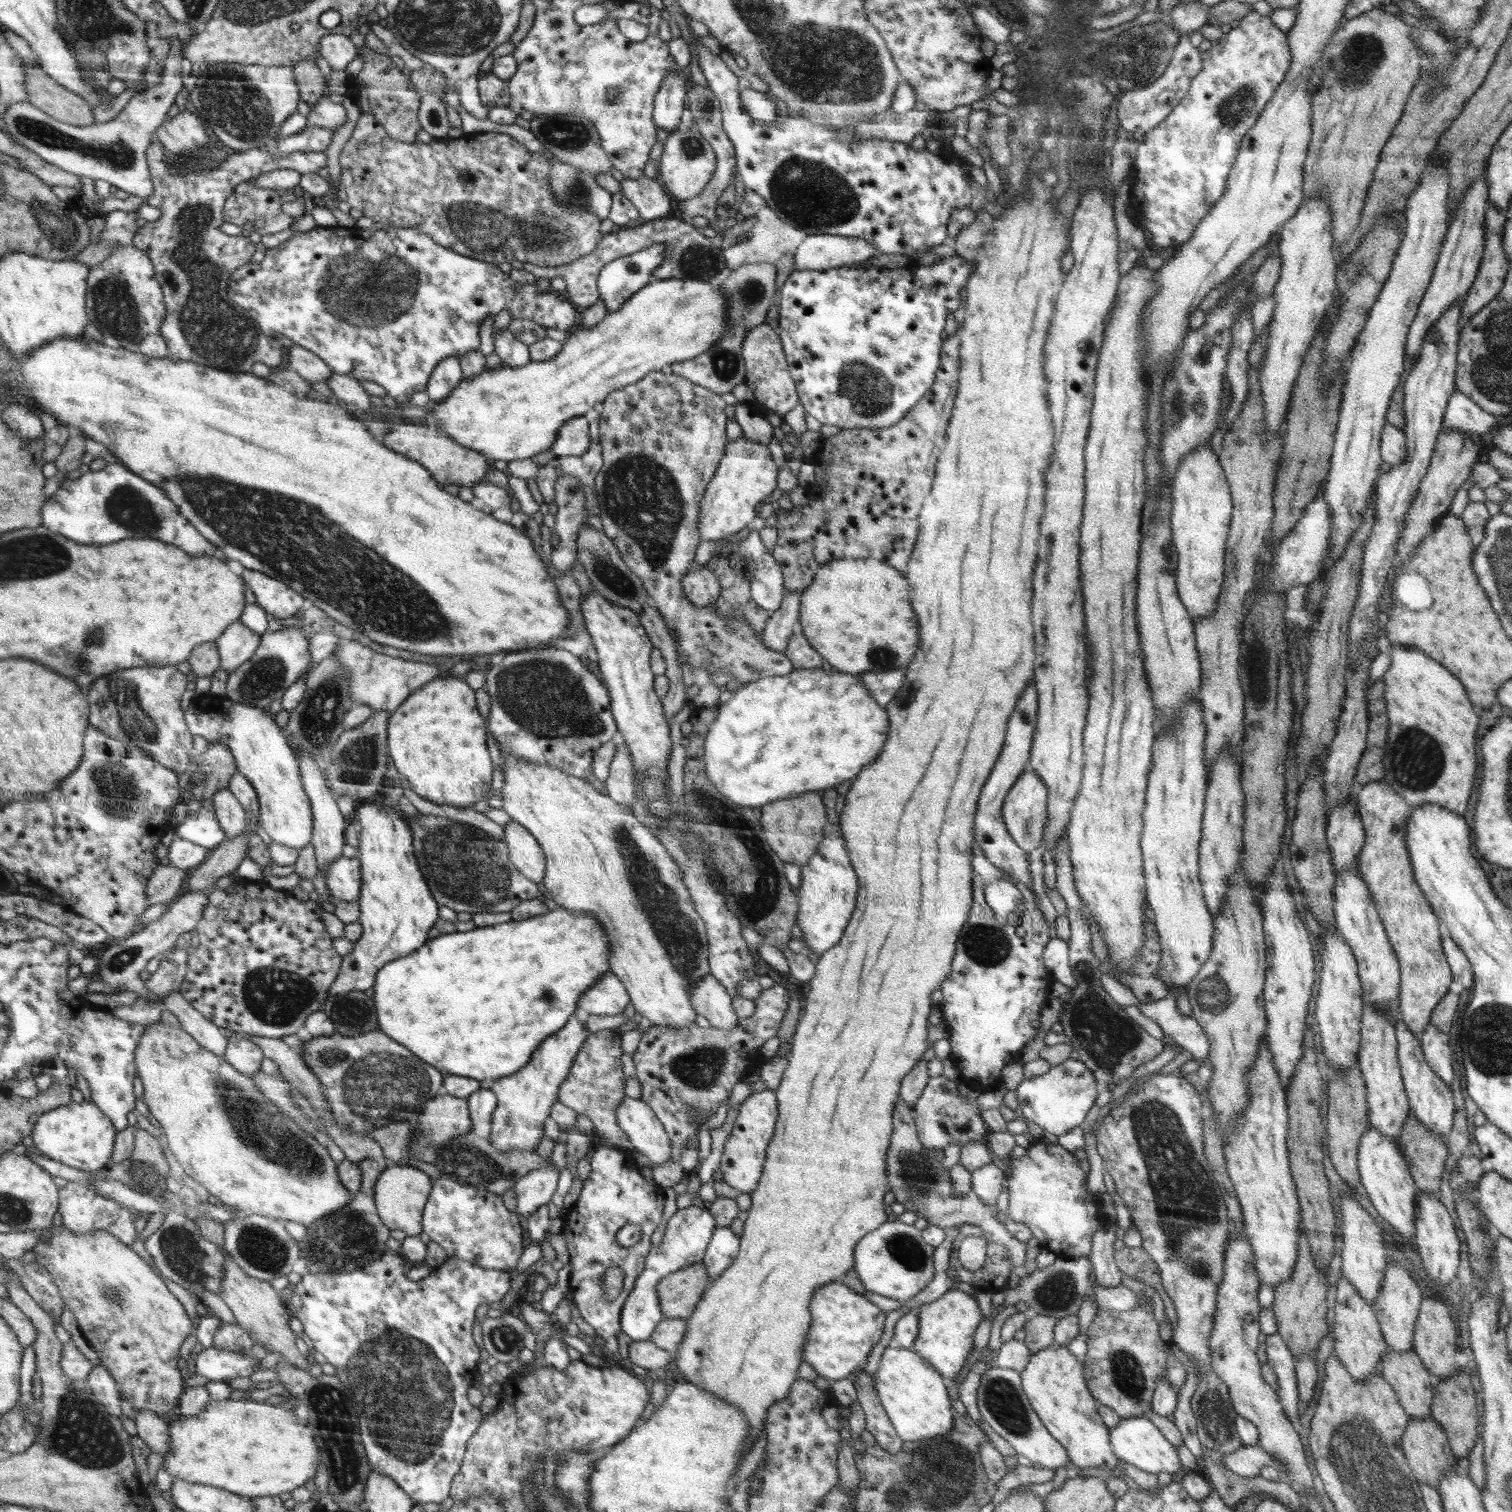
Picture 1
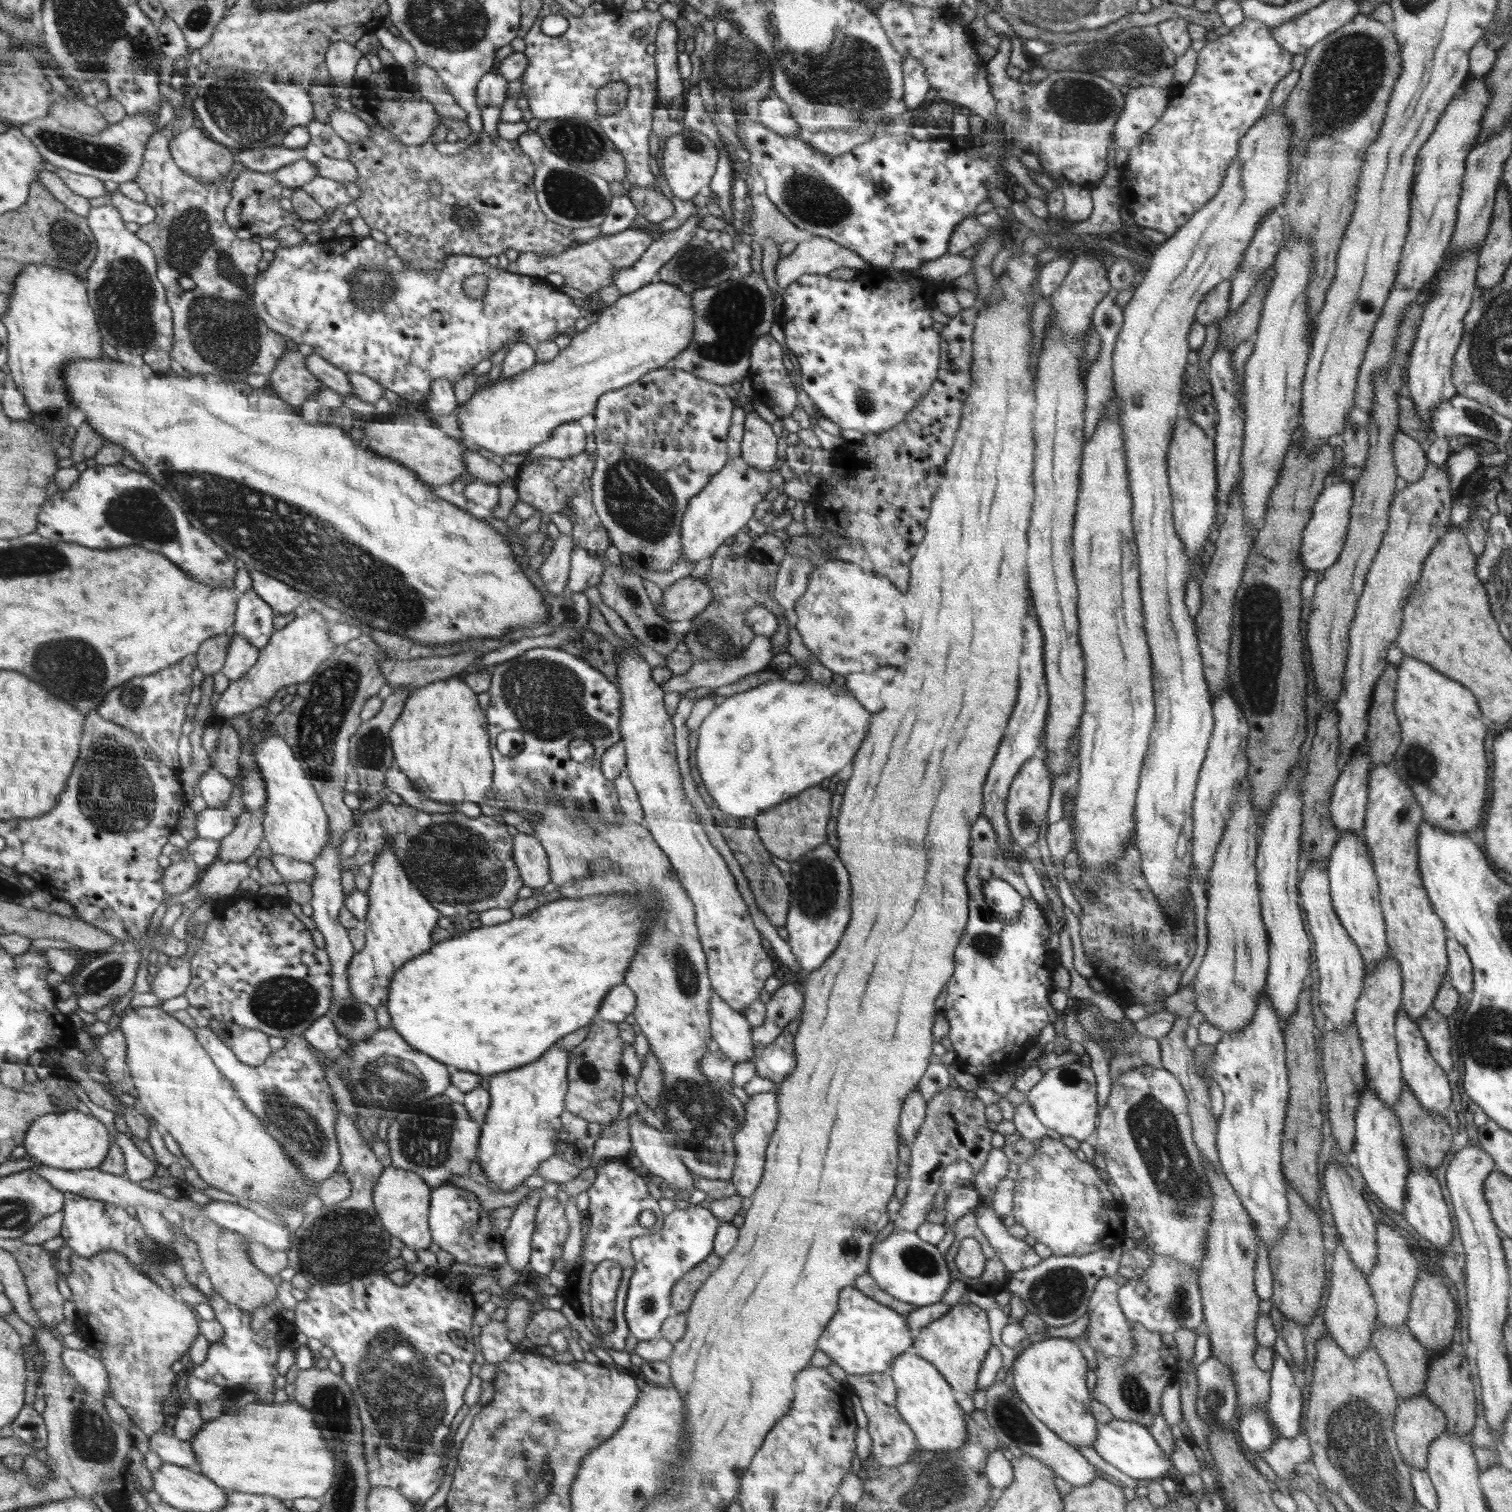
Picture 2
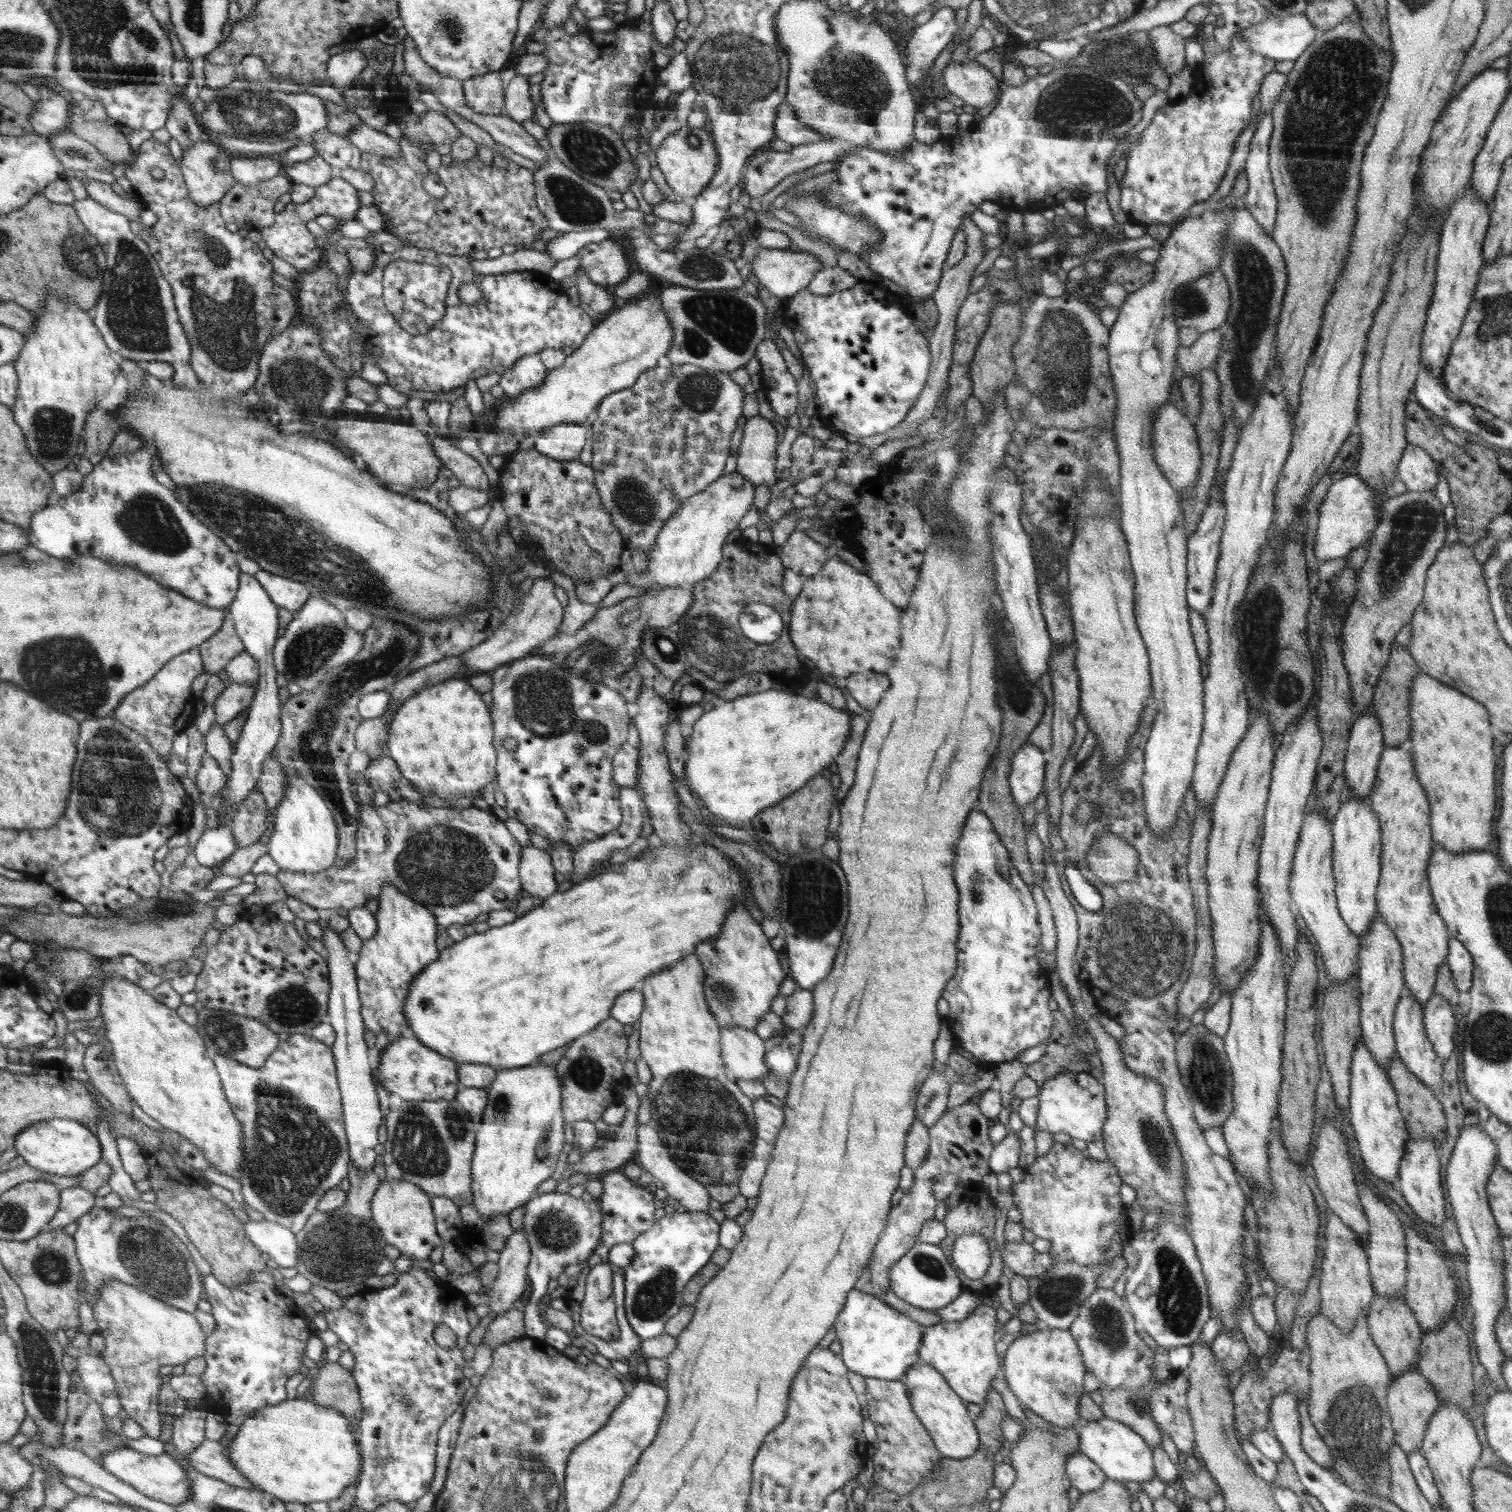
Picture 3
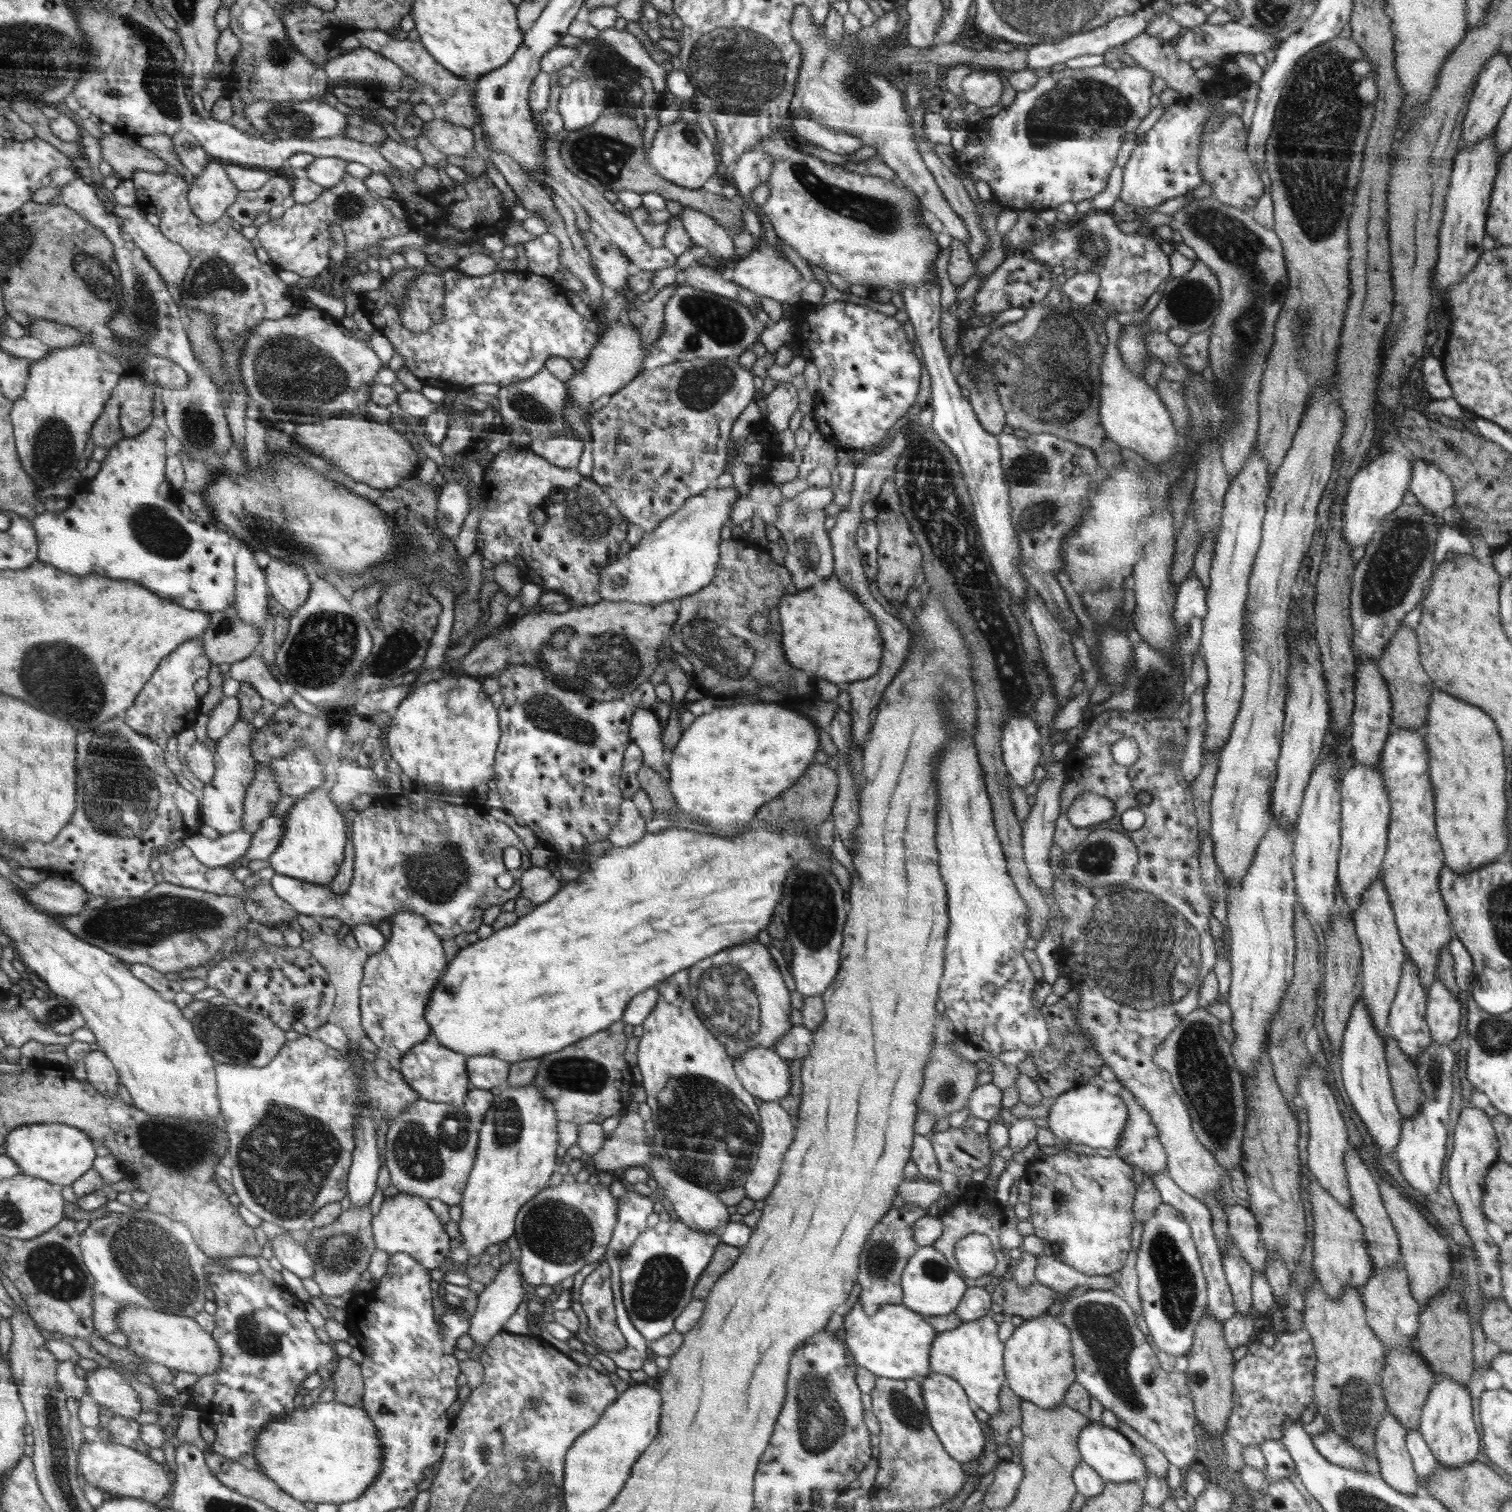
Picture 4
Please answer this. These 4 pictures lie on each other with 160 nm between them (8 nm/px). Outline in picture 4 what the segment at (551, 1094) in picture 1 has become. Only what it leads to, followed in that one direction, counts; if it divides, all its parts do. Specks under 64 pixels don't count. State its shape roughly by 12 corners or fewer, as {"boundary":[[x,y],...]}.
{"boundary":[[502,1086],[463,1193],[468,1256],[514,1235],[556,1168],[555,1105]]}

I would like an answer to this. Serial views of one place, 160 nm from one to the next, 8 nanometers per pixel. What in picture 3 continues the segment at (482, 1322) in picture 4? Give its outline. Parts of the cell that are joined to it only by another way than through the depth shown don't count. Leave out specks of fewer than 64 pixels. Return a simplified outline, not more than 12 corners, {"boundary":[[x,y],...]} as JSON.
{"boundary":[[514,1231],[500,1252],[490,1312],[514,1308],[526,1290],[530,1245]]}

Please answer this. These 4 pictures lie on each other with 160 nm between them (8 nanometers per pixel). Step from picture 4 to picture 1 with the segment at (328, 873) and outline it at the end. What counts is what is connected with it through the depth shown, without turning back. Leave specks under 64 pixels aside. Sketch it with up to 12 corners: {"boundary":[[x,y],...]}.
{"boundary":[[188,698],[191,733],[227,745],[266,834],[300,852],[314,812],[267,709]]}

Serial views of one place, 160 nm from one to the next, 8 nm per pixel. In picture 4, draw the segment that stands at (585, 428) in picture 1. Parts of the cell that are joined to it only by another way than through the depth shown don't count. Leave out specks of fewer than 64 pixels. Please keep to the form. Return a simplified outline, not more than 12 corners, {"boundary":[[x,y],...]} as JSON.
{"boundary":[[575,431],[528,448],[556,466],[576,468],[584,445]]}

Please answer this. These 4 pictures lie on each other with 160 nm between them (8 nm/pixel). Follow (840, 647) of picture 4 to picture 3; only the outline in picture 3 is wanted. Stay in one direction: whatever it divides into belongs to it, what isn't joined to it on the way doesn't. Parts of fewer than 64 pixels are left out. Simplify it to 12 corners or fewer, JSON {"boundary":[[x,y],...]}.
{"boundary":[[834,555],[794,599],[790,636],[822,673],[884,673],[902,609]]}

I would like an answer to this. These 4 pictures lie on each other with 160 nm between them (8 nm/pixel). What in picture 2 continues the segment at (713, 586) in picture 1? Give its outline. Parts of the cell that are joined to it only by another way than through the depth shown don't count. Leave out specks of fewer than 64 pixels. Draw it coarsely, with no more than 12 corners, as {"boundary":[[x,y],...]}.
{"boundary":[[688,576],[664,592],[656,614],[668,622],[694,619],[715,598]]}

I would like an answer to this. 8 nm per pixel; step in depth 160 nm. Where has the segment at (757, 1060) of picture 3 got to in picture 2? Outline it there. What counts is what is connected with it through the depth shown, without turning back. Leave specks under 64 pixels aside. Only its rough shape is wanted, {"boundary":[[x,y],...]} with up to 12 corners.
{"boundary":[[716,992],[713,1038],[735,1064],[755,1058],[750,1021]]}

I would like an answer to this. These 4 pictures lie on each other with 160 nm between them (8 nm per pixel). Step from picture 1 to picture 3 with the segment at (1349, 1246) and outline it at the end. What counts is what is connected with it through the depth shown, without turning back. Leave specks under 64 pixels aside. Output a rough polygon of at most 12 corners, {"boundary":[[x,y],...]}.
{"boundary":[[1323,1124],[1311,1158],[1329,1209],[1365,1246],[1347,1142]]}

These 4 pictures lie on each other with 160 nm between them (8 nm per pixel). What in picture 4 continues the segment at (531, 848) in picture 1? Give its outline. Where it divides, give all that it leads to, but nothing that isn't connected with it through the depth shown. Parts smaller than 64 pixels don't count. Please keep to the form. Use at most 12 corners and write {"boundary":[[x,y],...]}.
{"boundary":[[532,865],[522,873],[521,896],[534,904],[560,890],[546,867]]}

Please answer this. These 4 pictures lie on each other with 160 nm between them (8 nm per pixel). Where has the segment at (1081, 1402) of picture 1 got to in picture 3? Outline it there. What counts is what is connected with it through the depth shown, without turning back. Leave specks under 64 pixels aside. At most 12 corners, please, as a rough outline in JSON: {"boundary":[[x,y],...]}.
{"boundary":[[1068,1329],[1023,1332],[1005,1380],[1032,1412],[1074,1426],[1084,1394]]}

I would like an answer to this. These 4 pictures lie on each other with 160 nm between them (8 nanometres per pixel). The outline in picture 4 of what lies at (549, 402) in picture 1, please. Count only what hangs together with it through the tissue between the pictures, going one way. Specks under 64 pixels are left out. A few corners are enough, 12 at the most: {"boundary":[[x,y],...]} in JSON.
{"boundary":[[613,322],[565,382],[565,423],[584,446],[583,412],[640,373],[637,328]]}

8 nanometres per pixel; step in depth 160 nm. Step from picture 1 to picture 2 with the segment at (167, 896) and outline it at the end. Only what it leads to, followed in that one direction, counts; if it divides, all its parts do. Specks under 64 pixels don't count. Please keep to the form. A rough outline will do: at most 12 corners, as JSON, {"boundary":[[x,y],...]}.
{"boundary":[[187,856],[171,863],[164,892],[180,895],[200,882],[204,868]]}

